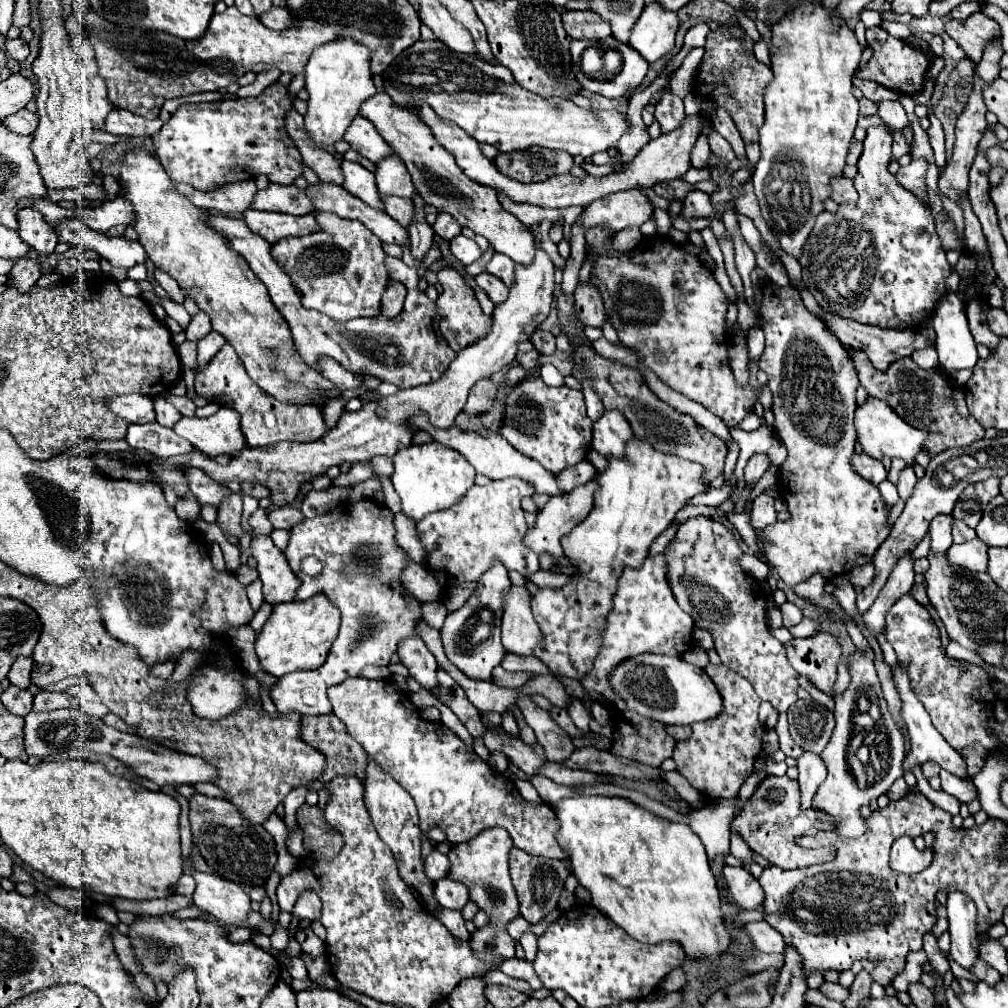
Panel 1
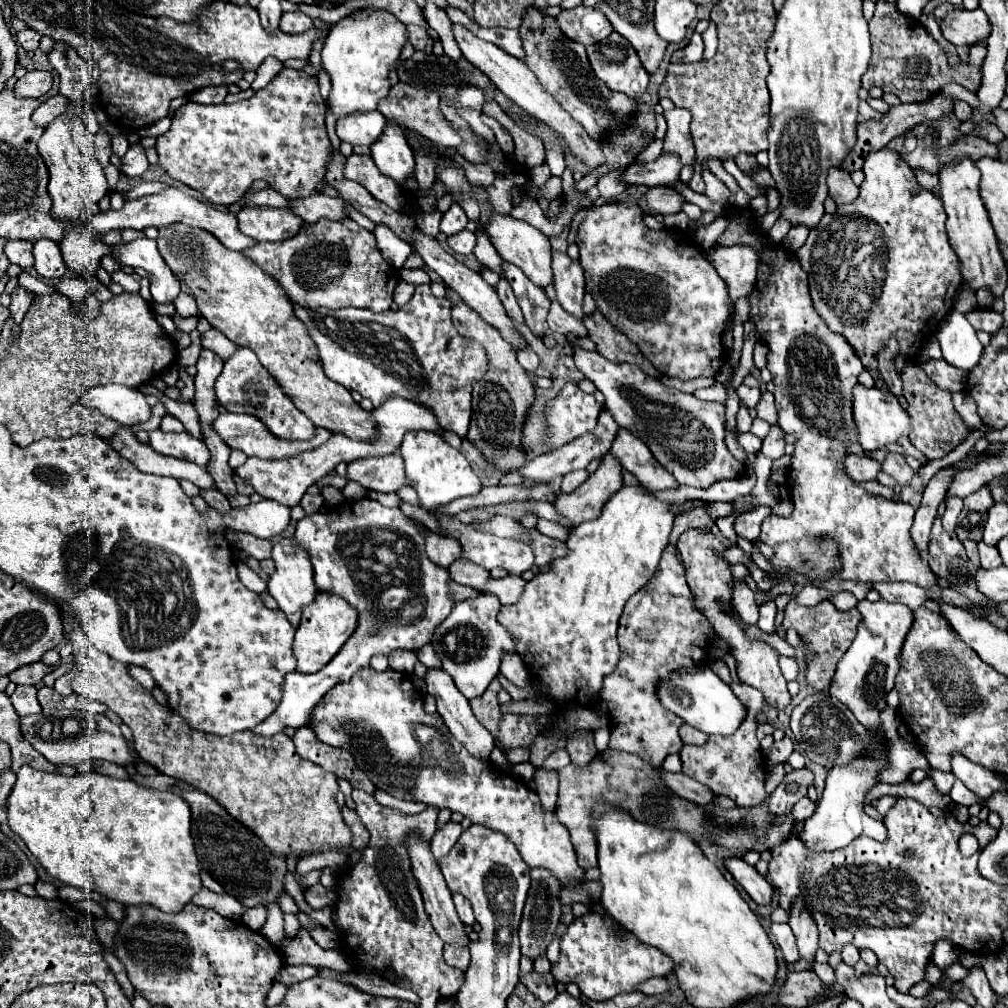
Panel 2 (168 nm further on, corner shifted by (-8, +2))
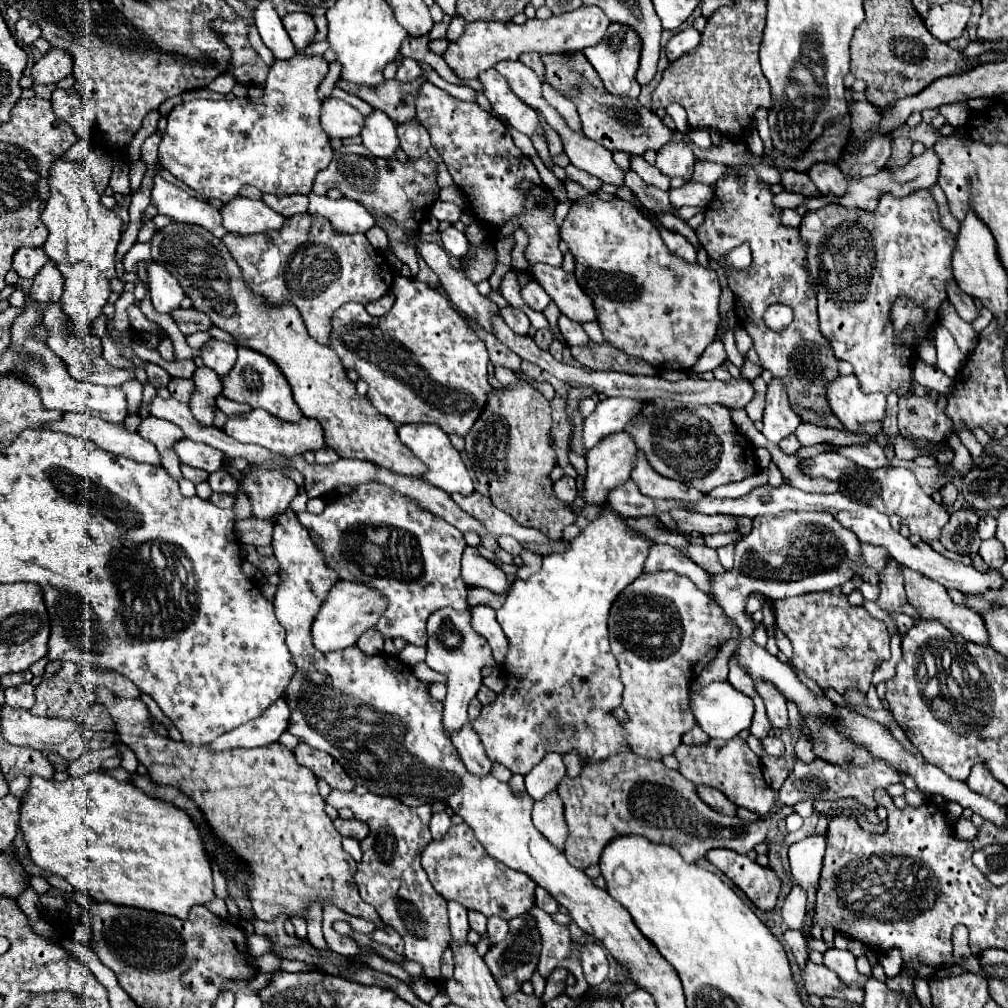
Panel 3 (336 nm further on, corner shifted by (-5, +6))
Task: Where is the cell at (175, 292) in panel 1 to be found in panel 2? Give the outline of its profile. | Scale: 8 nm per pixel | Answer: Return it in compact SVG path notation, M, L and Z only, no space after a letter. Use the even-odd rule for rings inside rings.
M181 293L177 299L175 299L176 312L180 317L189 317L198 314L197 303L189 293Z

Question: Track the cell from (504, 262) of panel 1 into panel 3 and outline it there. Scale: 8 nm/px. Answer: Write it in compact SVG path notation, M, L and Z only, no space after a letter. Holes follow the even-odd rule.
M530 279L526 285L520 287L520 295L522 295L524 303L534 311L544 311L544 307L550 303L548 293L534 279Z

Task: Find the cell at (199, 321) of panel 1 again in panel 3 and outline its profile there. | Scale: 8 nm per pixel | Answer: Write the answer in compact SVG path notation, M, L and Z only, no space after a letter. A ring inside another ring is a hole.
M210 339L200 349L200 353L202 353L204 365L214 369L218 375L226 375L234 367L234 361L236 361L236 345L224 343L218 339Z

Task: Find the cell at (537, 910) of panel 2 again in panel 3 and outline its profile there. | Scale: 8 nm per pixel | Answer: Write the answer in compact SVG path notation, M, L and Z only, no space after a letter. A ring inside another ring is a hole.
M530 911L526 915L518 915L516 919L510 919L508 925L510 925L510 931L506 939L502 943L496 943L496 947L492 945L490 951L484 955L484 961L490 973L494 975L496 983L500 985L504 997L520 991L520 985L532 977L532 973L536 971L536 963L540 959L540 951L542 951L540 931L536 931L536 919L532 919Z

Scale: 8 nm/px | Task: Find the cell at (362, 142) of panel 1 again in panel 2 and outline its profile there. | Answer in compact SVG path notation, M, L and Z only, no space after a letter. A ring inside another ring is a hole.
M379 111L347 115L337 119L337 137L351 145L371 145L385 129L387 121Z

